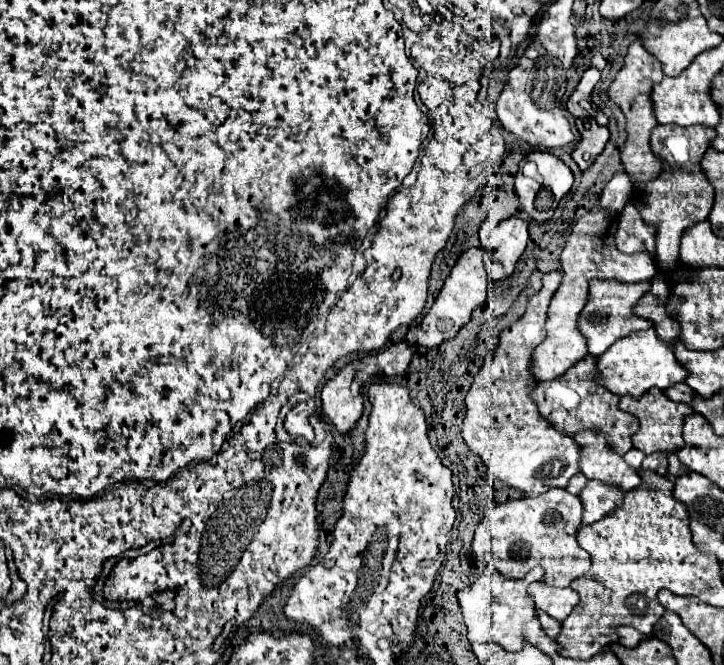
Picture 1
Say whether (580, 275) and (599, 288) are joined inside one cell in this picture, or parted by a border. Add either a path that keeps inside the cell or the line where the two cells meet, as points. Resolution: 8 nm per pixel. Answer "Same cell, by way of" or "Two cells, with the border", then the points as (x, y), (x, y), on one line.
Two cells, with the border (578, 322), (580, 313), (582, 313), (582, 309), (587, 303), (589, 284), (592, 279), (617, 279), (617, 282), (626, 283), (638, 282)

